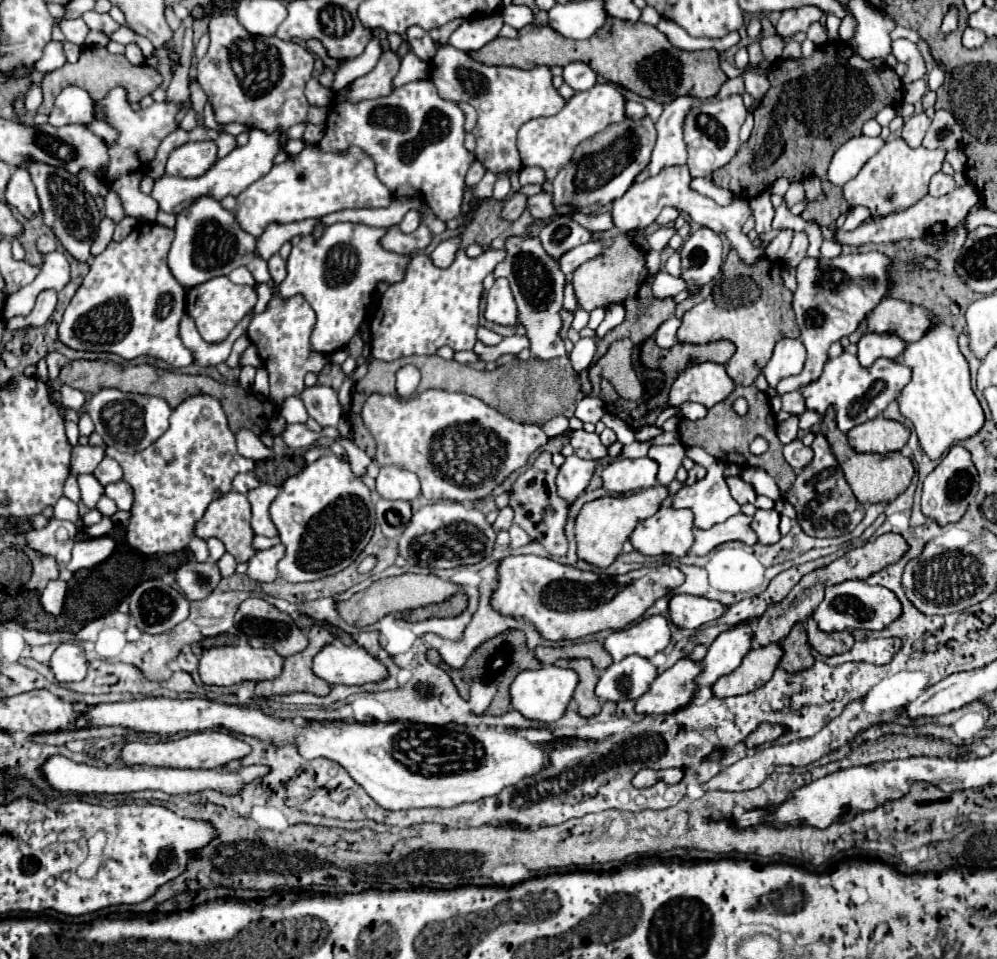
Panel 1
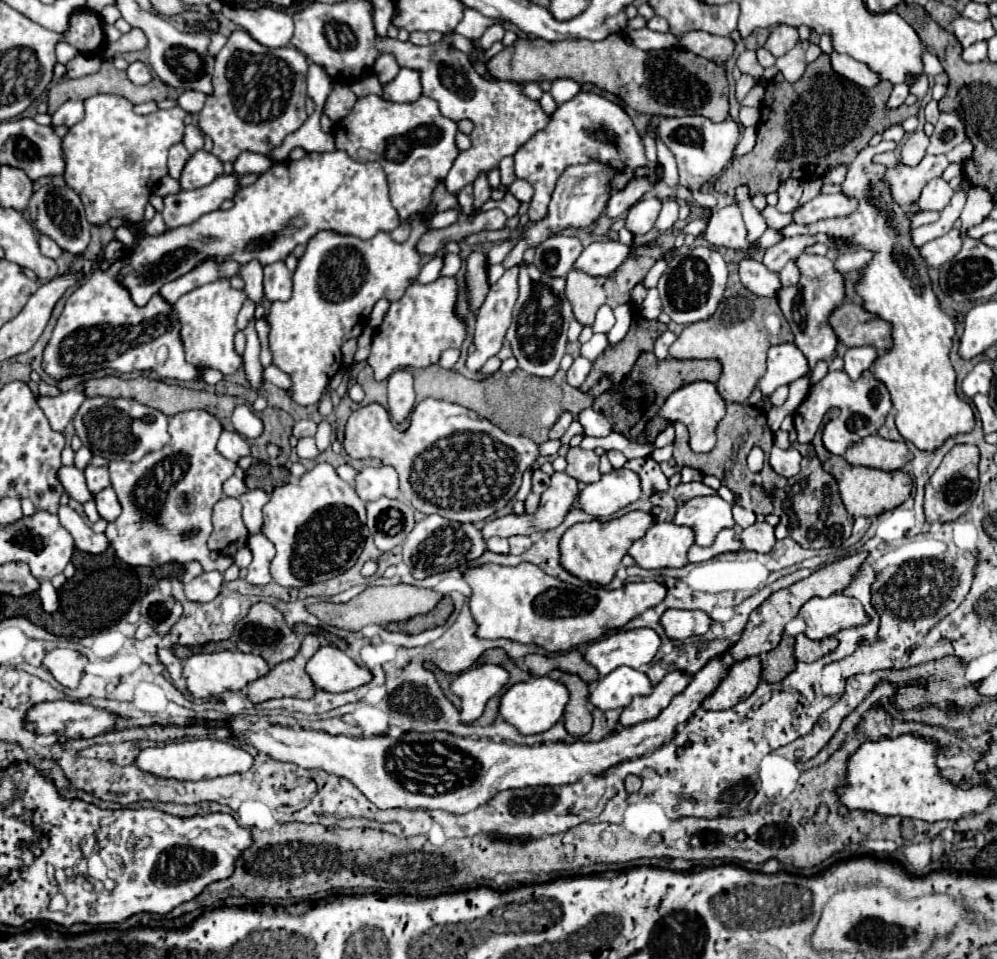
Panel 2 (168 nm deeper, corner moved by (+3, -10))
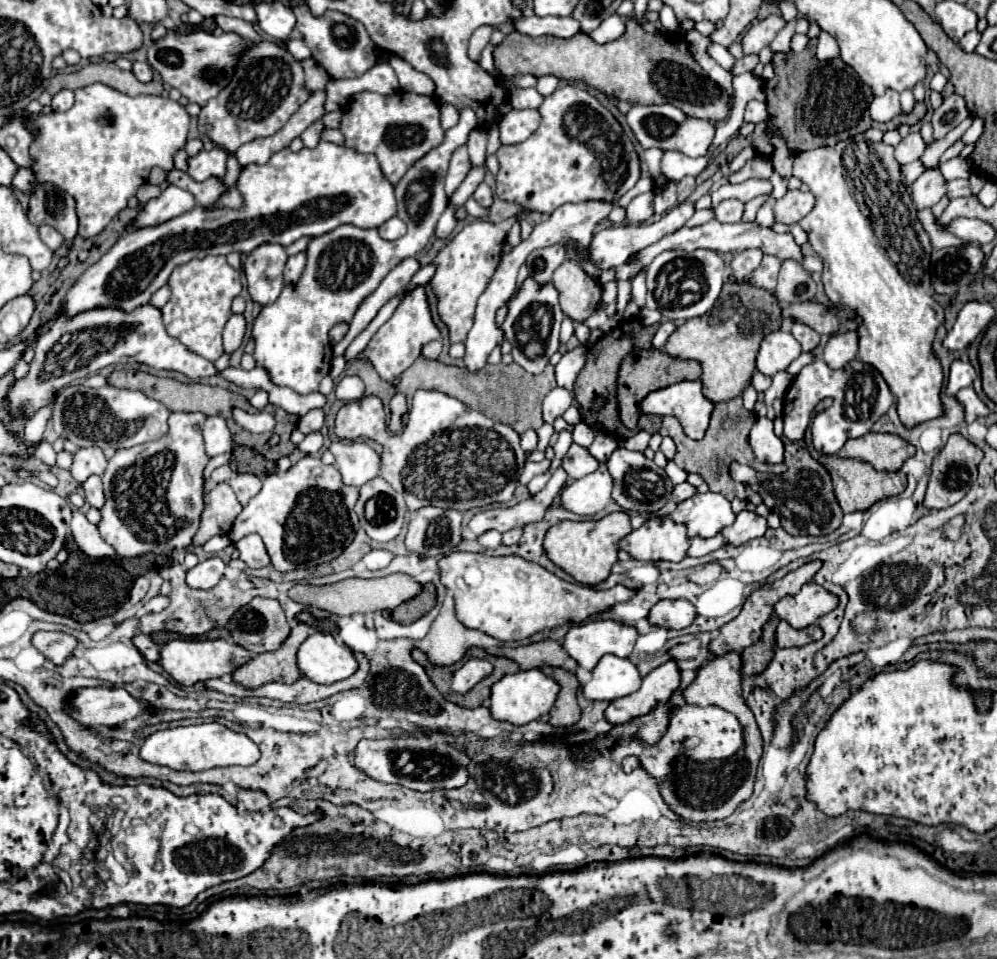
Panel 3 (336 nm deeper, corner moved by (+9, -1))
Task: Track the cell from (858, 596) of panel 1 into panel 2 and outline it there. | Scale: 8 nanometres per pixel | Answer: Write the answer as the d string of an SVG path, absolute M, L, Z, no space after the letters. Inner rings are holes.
M835 593L825 599L813 597L803 605L799 617L801 613L807 623L805 635L809 639L833 637L843 629L867 625L871 621L863 605L855 597L847 597L843 593Z

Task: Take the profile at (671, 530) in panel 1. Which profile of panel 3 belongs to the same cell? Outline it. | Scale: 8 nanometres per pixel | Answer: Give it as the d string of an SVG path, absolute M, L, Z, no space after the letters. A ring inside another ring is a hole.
M653 516L641 528L627 534L619 542L619 548L629 552L635 560L681 562L689 548L687 528L667 516Z

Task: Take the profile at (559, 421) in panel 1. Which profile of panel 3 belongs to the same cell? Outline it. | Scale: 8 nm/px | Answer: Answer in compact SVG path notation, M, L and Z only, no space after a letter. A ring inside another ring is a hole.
M565 388L551 390L543 400L543 420L553 424L553 420L563 416L571 404L573 404L573 394L569 390Z

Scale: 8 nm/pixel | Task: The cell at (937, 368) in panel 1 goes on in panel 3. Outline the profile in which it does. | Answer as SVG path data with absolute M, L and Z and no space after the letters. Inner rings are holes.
M875 142L867 148L867 154L871 156L867 162L861 160L859 182L847 180L841 154L843 146L835 144L799 152L795 156L793 176L801 178L803 184L807 184L807 188L811 188L811 194L815 196L815 208L799 224L807 232L813 252L817 252L823 260L823 284L827 298L831 300L831 304L841 304L861 318L861 324L857 328L857 356L881 372L891 392L897 396L897 410L901 422L907 428L913 428L919 422L943 414L943 404L939 398L943 386L943 370L939 360L933 356L931 342L935 338L935 330L943 324L945 318L943 308L929 294L931 242L917 218L917 210L907 188L901 182L899 164L893 158L893 146Z

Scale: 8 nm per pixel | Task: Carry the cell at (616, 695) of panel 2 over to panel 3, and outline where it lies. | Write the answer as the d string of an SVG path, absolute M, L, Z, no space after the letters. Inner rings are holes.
M605 654L591 672L591 680L583 686L587 700L617 700L633 694L641 686L637 666L629 658Z

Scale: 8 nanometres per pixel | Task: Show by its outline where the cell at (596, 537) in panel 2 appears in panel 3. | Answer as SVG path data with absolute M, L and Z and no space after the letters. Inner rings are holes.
M613 512L601 520L585 520L585 522L561 522L549 528L545 534L543 548L553 564L563 568L581 584L601 584L611 574L611 566L617 562L617 542L631 532L631 518L625 512Z

